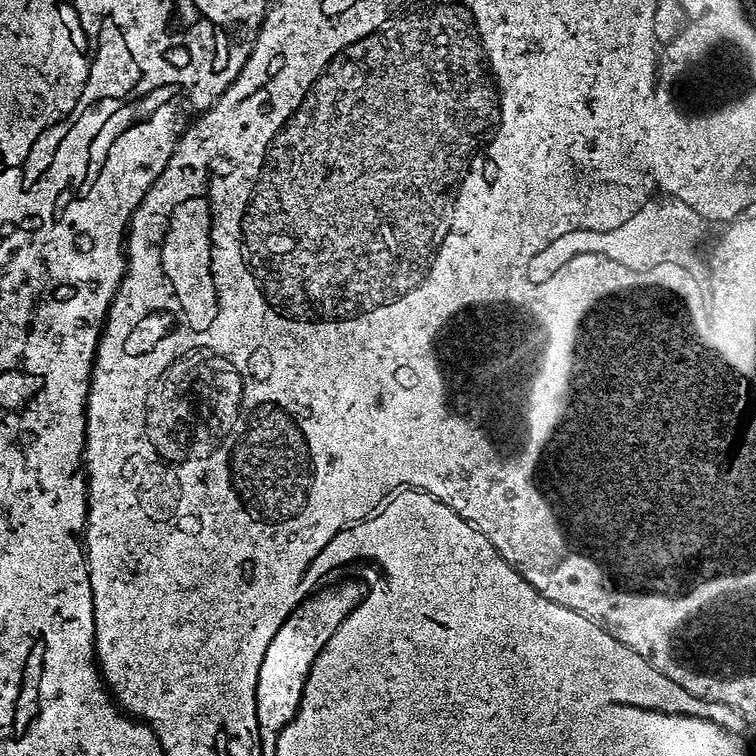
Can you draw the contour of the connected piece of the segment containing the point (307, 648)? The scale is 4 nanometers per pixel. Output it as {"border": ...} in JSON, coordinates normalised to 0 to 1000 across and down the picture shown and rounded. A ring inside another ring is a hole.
{"border":[[[392,807],[382,811],[373,828],[368,828],[368,839],[357,844],[352,870],[347,870],[341,902],[336,907],[336,942],[343,948],[341,984],[345,991],[364,991],[366,967],[382,958],[392,946],[398,918],[394,907],[401,906],[426,858],[418,841],[397,820],[392,820]]]}

